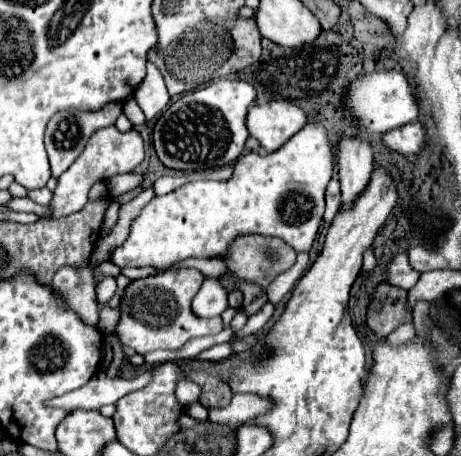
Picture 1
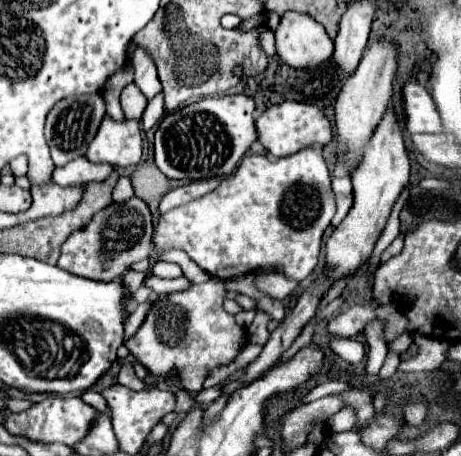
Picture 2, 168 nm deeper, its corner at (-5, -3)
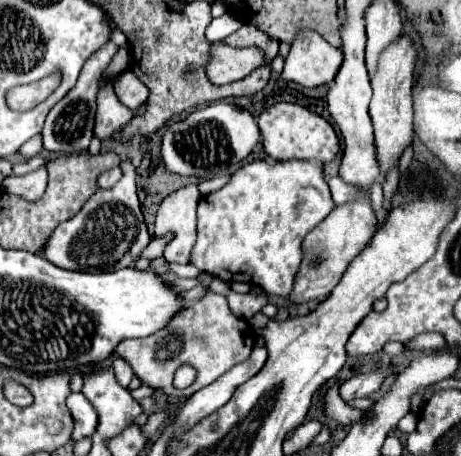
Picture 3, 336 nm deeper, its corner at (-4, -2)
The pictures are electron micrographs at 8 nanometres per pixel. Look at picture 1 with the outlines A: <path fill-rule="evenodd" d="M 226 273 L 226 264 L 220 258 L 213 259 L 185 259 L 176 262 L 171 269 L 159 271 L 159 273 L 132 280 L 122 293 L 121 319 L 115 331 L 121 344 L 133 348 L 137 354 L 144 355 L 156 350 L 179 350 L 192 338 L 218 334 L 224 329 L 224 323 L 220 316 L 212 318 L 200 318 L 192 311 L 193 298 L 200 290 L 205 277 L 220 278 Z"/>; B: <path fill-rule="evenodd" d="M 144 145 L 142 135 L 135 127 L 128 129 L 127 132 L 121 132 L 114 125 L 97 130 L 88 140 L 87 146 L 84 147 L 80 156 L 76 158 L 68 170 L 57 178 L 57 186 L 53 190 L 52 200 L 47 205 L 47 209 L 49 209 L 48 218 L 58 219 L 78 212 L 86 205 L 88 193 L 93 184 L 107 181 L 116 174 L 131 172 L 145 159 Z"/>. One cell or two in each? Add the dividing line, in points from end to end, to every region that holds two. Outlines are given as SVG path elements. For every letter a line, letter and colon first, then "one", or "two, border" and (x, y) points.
A: two, border (171, 269), (193, 267), (204, 277)
B: one

